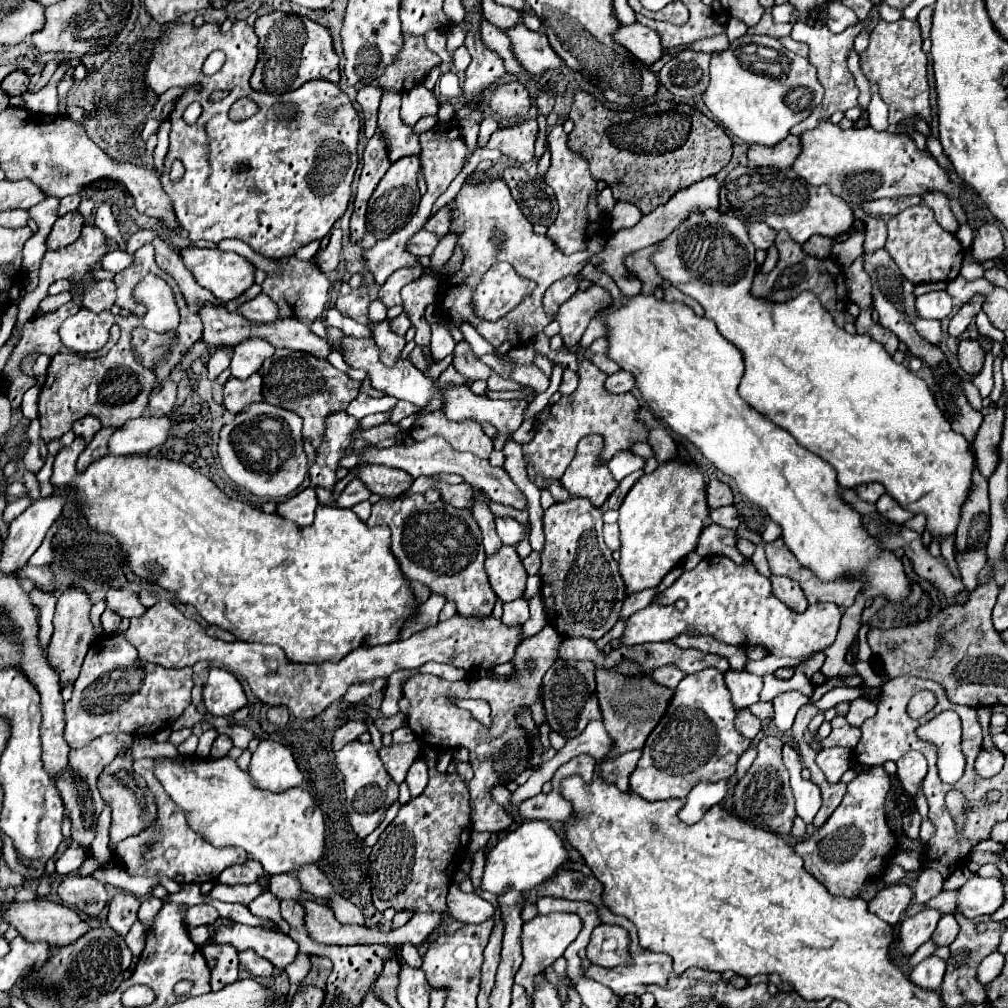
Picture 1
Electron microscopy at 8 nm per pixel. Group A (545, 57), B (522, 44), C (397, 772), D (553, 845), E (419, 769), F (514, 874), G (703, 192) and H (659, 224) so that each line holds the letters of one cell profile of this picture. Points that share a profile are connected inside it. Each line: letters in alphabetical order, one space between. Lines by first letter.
A B
C
D F
E
G H

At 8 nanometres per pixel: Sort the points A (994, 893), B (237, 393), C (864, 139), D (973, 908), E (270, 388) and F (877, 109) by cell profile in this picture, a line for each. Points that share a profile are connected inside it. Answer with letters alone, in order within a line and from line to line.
A D
B
C
E
F

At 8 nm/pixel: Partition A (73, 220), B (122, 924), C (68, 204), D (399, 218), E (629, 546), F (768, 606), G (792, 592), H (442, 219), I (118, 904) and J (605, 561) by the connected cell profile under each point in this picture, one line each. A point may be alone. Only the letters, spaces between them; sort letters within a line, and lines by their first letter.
A
B I
C
D
E
F
G
H
J

